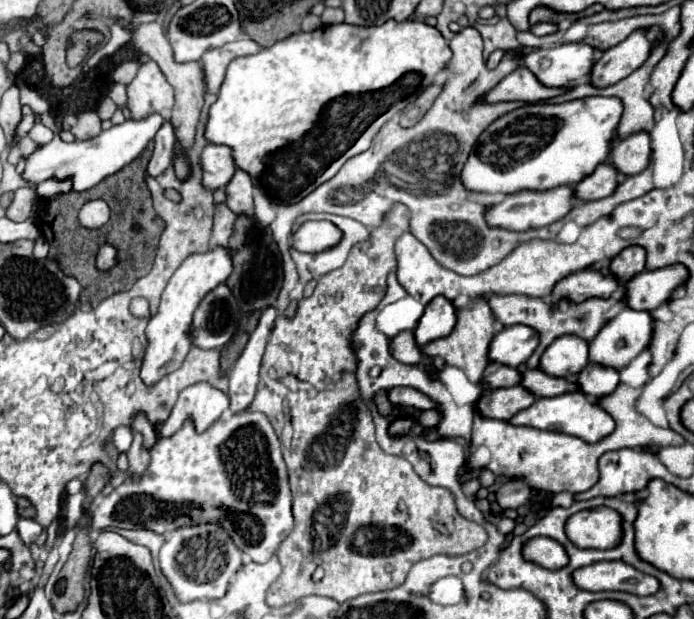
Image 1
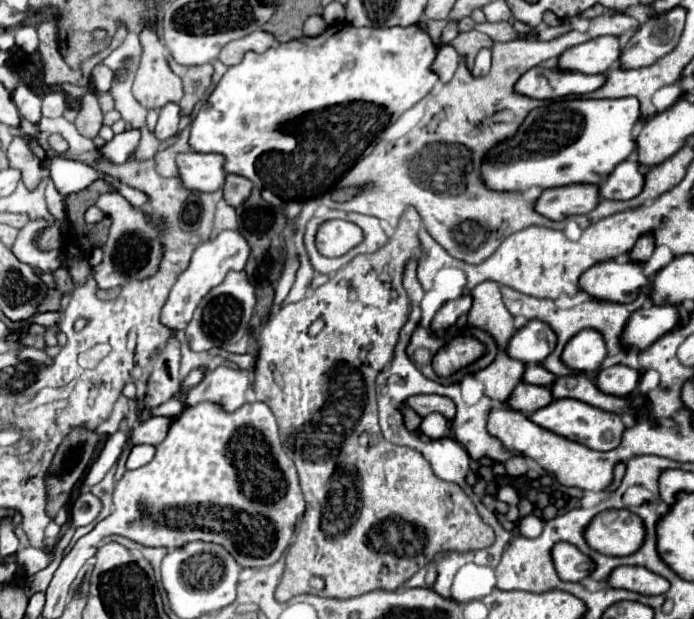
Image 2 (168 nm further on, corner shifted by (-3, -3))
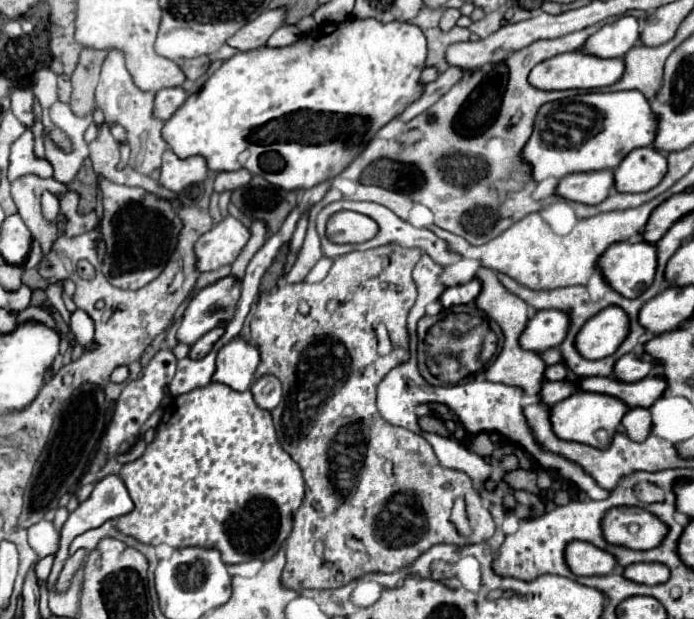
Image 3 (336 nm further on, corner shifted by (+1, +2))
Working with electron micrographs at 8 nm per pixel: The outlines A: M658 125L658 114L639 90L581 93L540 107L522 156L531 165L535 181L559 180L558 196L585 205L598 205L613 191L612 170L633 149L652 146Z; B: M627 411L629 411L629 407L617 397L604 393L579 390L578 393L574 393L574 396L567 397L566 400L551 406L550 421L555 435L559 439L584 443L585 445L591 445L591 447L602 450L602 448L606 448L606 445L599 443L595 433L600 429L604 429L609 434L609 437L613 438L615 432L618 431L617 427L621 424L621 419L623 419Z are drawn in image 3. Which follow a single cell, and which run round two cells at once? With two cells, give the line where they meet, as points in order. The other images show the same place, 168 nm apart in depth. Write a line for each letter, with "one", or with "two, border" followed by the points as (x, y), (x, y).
A: two, border (611, 170), (600, 168), (598, 170), (571, 172), (559, 180)
B: one

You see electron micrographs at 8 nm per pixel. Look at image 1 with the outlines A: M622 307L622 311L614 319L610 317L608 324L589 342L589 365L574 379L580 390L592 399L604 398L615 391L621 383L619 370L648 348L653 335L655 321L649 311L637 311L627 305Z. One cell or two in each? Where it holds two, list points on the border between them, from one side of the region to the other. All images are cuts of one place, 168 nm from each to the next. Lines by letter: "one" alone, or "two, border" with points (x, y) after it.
A: two, border (589, 362), (605, 364), (618, 370)

